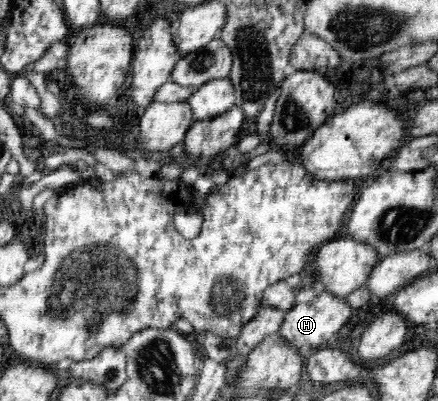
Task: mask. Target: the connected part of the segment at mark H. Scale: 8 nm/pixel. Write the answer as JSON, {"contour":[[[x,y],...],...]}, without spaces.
{"contour":[[[321,293],[313,300],[305,303],[295,303],[285,314],[285,320],[279,326],[279,336],[297,349],[303,346],[318,347],[333,337],[353,316],[353,308],[345,297],[335,297],[331,293]]]}

